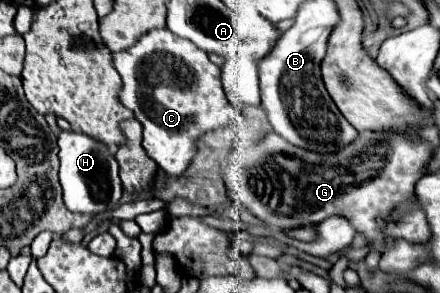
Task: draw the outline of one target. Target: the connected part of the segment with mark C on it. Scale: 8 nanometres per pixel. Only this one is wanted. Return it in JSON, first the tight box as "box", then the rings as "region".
{"box":[112,28,238,176],"region":[[[168,28],[146,32],[136,44],[132,44],[132,48],[114,52],[112,62],[122,78],[120,102],[124,104],[124,108],[130,108],[134,112],[134,118],[142,124],[142,148],[168,176],[184,174],[196,154],[196,138],[200,134],[238,120],[236,108],[224,94],[220,68],[208,60],[208,54],[204,50],[200,50],[190,40],[176,36]]]}

